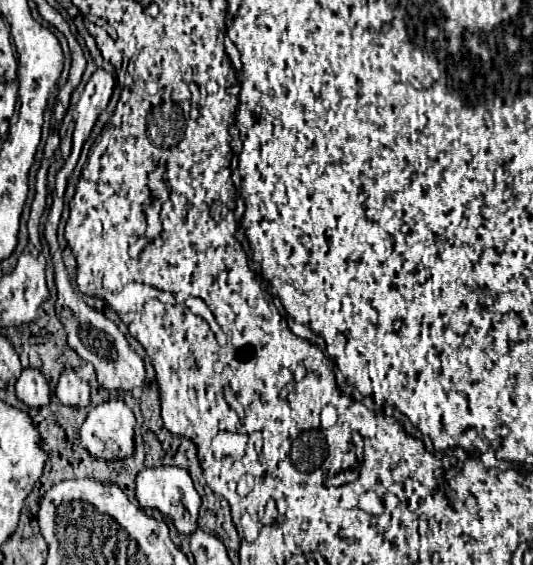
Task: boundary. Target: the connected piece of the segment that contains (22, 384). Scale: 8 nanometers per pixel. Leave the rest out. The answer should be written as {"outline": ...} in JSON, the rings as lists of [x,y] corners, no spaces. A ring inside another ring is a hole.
{"outline":[[[26,367],[16,381],[16,397],[28,407],[42,407],[50,401],[50,387],[40,369]]]}

